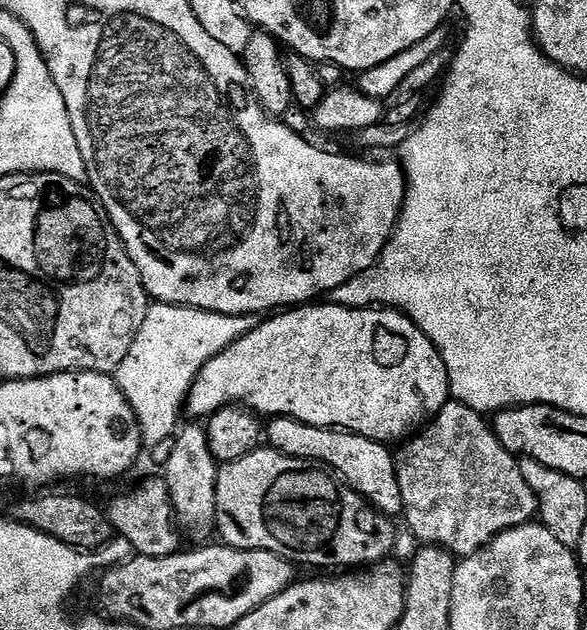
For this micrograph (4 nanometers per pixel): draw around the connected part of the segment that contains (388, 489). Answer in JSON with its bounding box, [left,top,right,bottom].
[264,417,403,517]

